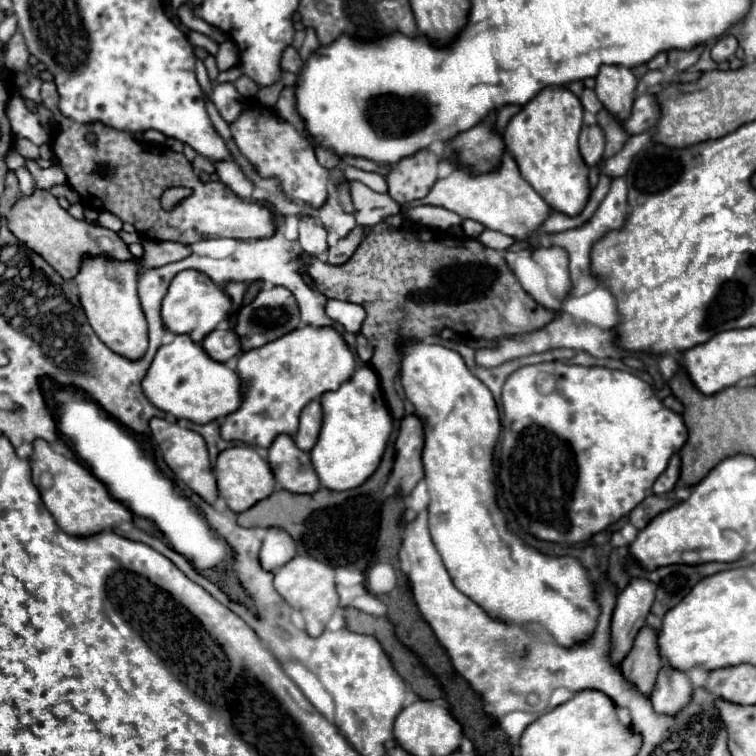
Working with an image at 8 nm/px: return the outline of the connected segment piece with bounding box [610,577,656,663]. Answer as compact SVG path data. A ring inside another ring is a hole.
M632 579L626 589L618 595L614 617L612 617L612 653L610 659L614 663L622 663L626 653L630 651L636 633L646 623L654 601L652 581L648 579Z

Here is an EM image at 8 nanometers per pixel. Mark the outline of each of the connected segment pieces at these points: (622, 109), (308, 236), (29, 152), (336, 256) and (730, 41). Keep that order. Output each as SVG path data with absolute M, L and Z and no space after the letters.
M602 65L596 77L594 91L602 101L604 109L618 121L624 121L636 97L636 83L638 79L632 75L630 69L620 65Z
M298 217L298 225L300 225L298 241L306 253L320 255L328 249L326 229L320 223L316 223L312 217Z
M16 139L16 151L24 157L24 159L32 159L36 161L40 155L38 155L38 147L32 145L32 141L28 139Z
M354 227L344 239L340 239L334 247L328 249L328 263L332 263L332 265L346 263L352 257L352 253L356 251L356 247L360 245L364 233L366 233L366 227Z
M724 35L724 37L720 37L718 41L716 41L716 45L712 47L712 59L716 61L716 63L720 63L720 61L728 61L734 53L736 53L736 49L738 49L738 41L736 41L736 37L734 35Z

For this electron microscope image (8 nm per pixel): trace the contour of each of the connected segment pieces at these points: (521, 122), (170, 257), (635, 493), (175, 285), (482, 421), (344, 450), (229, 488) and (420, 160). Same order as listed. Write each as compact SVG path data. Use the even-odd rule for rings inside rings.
M546 87L514 115L504 129L506 149L514 155L522 177L558 213L576 217L588 203L588 167L580 157L578 135L582 129L582 103L564 87Z
M144 241L142 245L144 245L144 257L134 261L120 263L110 257L86 257L82 261L80 273L74 277L74 283L78 285L78 291L80 291L82 307L86 311L86 317L92 329L114 353L120 353L130 361L144 357L148 349L148 323L136 293L140 271L162 267L172 261L180 261L192 253L188 245L176 245L166 241Z
M552 361L552 363L538 363L538 365L528 365L520 367L514 371L508 381L504 383L502 389L502 407L504 407L504 421L502 421L502 447L500 447L500 457L498 457L498 481L502 487L502 497L506 499L508 507L514 511L518 517L518 523L522 529L526 529L530 535L544 539L544 541L554 541L554 543L578 543L586 541L598 531L606 529L620 517L628 515L644 497L646 489L654 485L658 475L666 469L668 459L682 449L686 443L688 431L684 425L682 415L674 413L668 409L652 391L652 387L642 381L640 377L628 373L628 371L616 371L616 369L606 369L606 367L580 367L580 365L568 365L562 361ZM538 385L550 385L548 393L540 393Z
M182 271L172 279L170 289L162 301L162 319L168 331L186 333L192 337L192 341L200 343L210 331L216 329L220 321L228 319L230 307L232 299L228 293L222 287L216 287L208 275L200 271Z
M408 341L404 345L404 357L400 365L402 387L406 397L416 407L418 417L424 421L424 471L430 493L428 521L432 541L454 581L454 585L480 605L492 619L506 623L540 623L560 647L572 647L576 641L584 641L600 615L596 601L596 589L588 577L588 571L576 557L548 557L538 549L524 543L506 523L504 513L496 503L494 487L494 447L500 435L500 415L488 387L470 373L464 359L442 345L428 345Z
M364 365L336 391L324 393L320 403L324 411L324 423L318 443L310 451L312 465L320 477L320 483L332 491L348 491L360 487L380 465L388 437L392 433L392 415L384 401L376 371Z
M230 447L216 459L216 481L218 481L218 493L228 503L228 507L236 513L242 513L256 505L258 501L272 495L276 489L276 481L272 477L272 469L268 469L268 461L262 459L254 447Z
M420 149L420 153L390 165L390 171L384 177L388 183L388 195L400 205L426 197L436 183L438 163L440 159L430 149Z

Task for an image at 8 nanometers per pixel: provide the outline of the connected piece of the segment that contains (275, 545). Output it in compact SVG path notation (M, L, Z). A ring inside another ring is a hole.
M280 527L268 529L268 535L260 549L262 567L266 571L274 571L286 565L294 555L296 555L296 543L292 541L292 537L288 537L288 533L284 533L284 529Z

